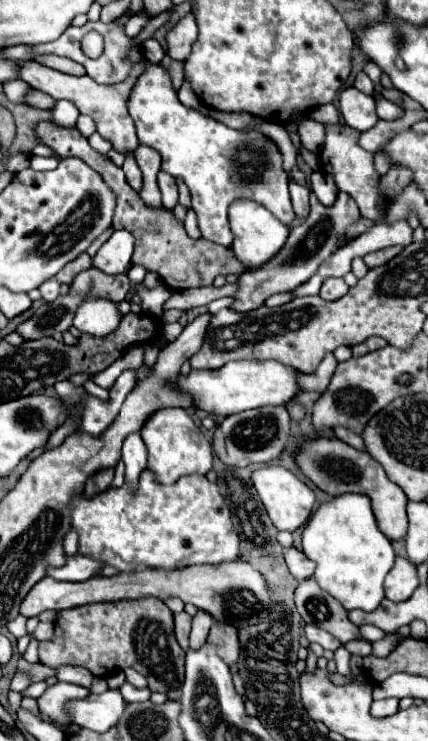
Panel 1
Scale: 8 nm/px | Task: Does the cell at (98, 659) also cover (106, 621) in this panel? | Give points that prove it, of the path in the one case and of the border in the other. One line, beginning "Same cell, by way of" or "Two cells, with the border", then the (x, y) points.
Same cell, by way of (98, 626)

